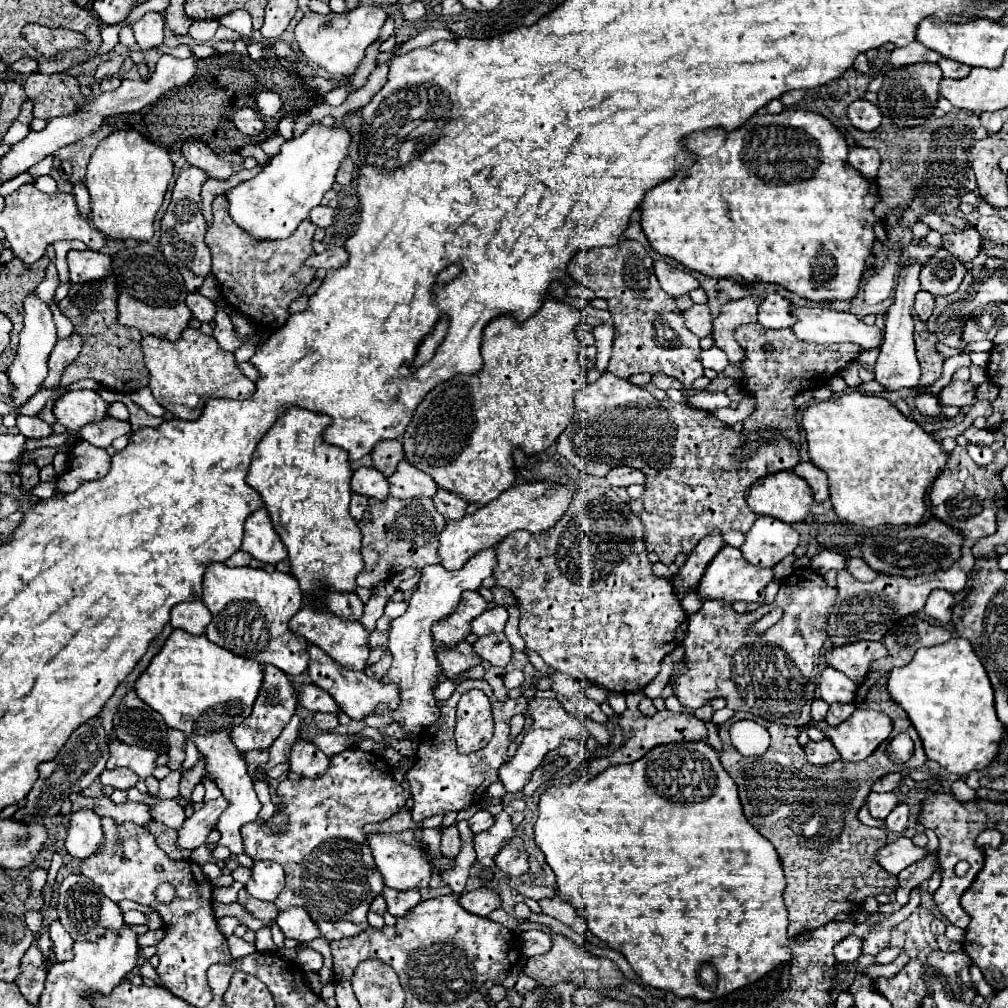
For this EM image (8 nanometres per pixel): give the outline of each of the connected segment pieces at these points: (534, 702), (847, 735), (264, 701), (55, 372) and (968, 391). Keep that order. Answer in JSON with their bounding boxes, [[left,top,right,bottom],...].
[[498,698,586,794],[812,710,892,762],[232,666,298,752],[42,332,82,388],[938,380,976,406]]

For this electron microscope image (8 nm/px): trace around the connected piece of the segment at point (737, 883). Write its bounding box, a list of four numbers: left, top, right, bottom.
[534,742,790,1002]

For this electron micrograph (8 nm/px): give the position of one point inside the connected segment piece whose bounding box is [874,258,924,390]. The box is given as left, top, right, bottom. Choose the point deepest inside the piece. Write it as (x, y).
(896, 367)

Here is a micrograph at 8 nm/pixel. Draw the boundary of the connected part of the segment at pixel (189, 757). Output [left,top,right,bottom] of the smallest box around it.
[180,739,200,775]

